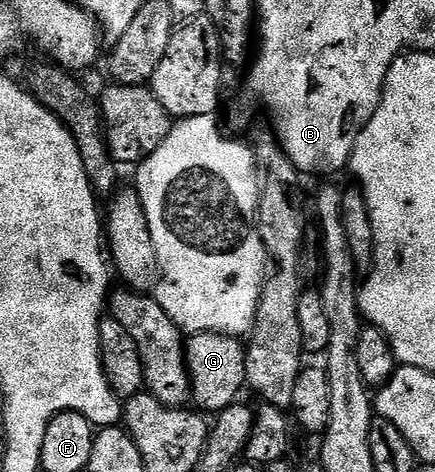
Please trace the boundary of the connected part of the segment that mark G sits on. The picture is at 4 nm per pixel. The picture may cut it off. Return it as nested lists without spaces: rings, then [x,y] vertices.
[[[195,333],[186,340],[185,362],[189,368],[189,381],[193,384],[193,401],[198,410],[216,415],[240,398],[237,396],[241,389],[246,388],[245,351],[246,346],[238,338],[225,333]]]

